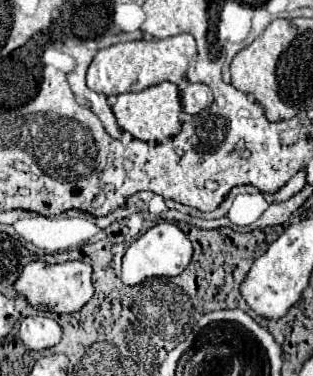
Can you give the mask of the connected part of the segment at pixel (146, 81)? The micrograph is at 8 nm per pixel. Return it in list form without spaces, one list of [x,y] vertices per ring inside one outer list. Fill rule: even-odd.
[[[187,33],[169,39],[151,39],[151,41],[141,39],[141,41],[117,43],[113,47],[97,51],[87,71],[87,87],[103,95],[121,95],[129,91],[143,91],[163,81],[179,85],[187,73],[189,63],[195,61],[195,57],[197,57],[195,39]]]

